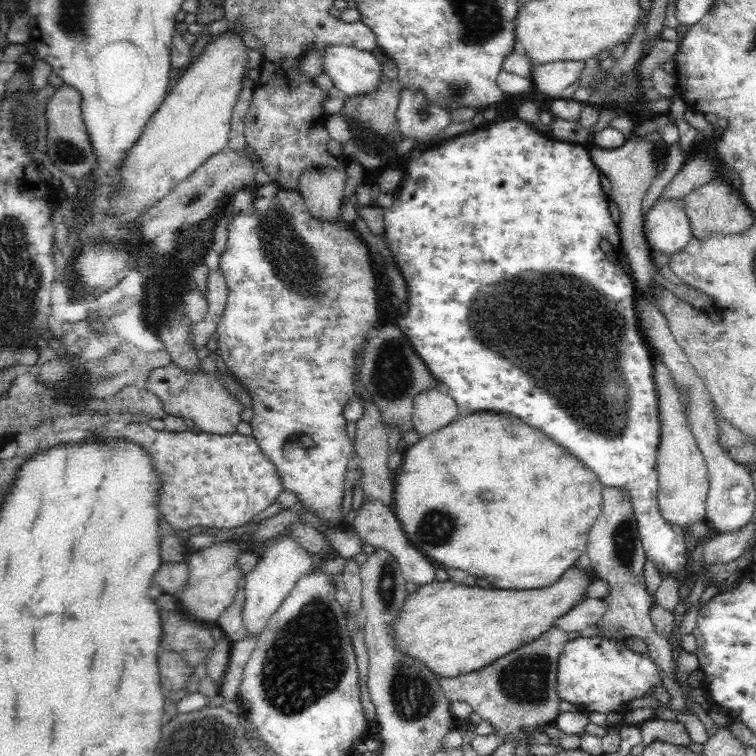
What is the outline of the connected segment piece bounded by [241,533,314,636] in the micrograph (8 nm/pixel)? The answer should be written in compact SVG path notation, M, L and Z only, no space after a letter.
M279 533L274 544L270 545L262 554L257 565L245 575L245 603L241 614L241 624L244 625L246 636L258 636L266 628L280 603L290 594L300 575L310 572L312 559L307 550L300 546L289 535Z

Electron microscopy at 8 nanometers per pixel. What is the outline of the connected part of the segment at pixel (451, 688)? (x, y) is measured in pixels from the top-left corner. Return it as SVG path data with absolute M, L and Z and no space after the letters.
M550 627L532 642L517 647L489 666L484 666L484 669L452 678L441 677L444 695L452 703L460 701L470 704L482 721L488 721L496 727L492 733L495 736L506 737L523 728L548 726L555 722L560 712L557 670L561 650L568 641L566 632Z

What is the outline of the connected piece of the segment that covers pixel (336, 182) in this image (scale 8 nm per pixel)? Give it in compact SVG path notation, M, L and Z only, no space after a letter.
M344 170L331 173L306 172L299 179L299 194L304 198L312 219L326 224L340 222L347 177Z

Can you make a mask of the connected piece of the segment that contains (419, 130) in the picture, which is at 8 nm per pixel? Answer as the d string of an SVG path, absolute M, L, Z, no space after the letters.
M408 88L401 89L395 117L402 136L412 137L426 146L451 123L450 111L429 104L424 93Z

